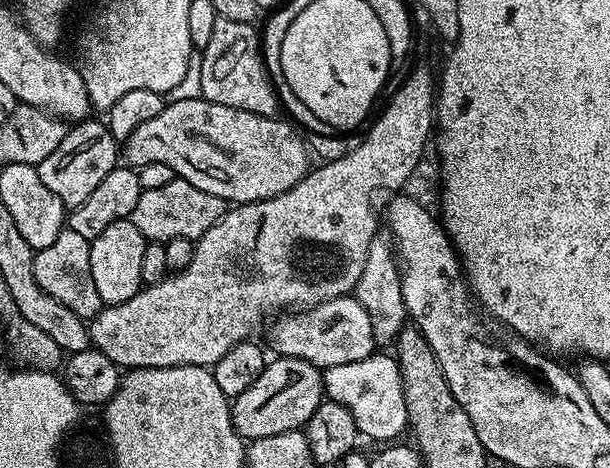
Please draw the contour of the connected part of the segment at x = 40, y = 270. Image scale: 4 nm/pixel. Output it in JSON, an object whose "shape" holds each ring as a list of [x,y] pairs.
{"shape":[[[65,227],[63,232],[50,242],[50,246],[35,249],[34,278],[38,278],[38,286],[50,294],[62,306],[70,306],[74,314],[78,314],[86,322],[91,322],[105,307],[102,298],[98,298],[98,289],[94,287],[94,274],[90,274],[91,243],[82,238],[82,234],[74,234],[74,230]]]}

